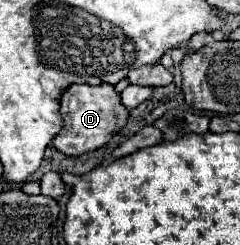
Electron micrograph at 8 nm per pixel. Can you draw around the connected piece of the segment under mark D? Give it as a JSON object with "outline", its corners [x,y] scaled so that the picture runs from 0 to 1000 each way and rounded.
{"outline":[[[471,343],[288,351],[254,392],[254,457],[271,465],[271,498],[254,539],[221,563],[221,596],[279,637],[329,637],[438,596],[521,514],[538,482],[538,449],[504,424],[504,392],[471,359]]]}

